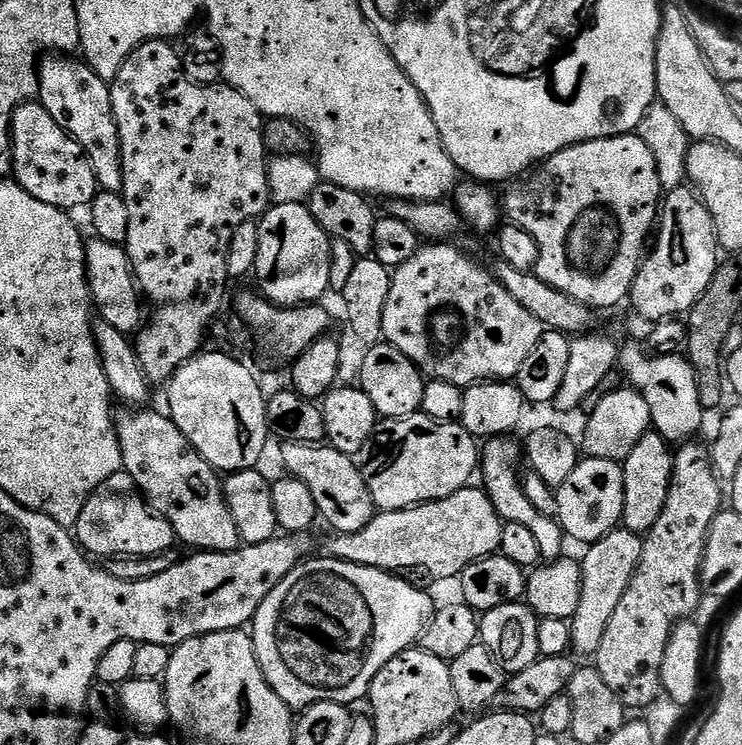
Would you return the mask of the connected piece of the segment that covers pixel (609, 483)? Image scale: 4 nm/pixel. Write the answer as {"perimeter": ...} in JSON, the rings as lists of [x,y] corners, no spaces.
{"perimeter":[[[589,456],[581,459],[578,466],[570,473],[570,478],[562,482],[562,486],[556,489],[556,501],[558,502],[558,514],[555,519],[560,521],[565,537],[569,541],[577,540],[581,546],[595,544],[606,534],[610,534],[617,528],[624,518],[624,470],[615,460],[603,460]]]}

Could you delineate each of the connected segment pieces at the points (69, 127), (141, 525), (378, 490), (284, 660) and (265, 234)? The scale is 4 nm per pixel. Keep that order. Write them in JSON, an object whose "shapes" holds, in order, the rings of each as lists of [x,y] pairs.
{"shapes":[[[[52,54],[41,59],[39,103],[43,104],[50,118],[58,121],[83,146],[94,166],[97,185],[106,192],[120,192],[124,186],[124,171],[112,89],[109,81],[103,80],[83,59],[72,59],[76,58],[64,54]]],[[[123,470],[106,478],[106,482],[98,486],[78,518],[74,535],[85,553],[103,558],[161,556],[177,543],[174,529],[163,516],[152,511],[148,501],[140,495],[134,478],[130,478]]],[[[417,414],[377,423],[367,453],[368,461],[363,461],[362,471],[377,509],[397,512],[441,500],[469,487],[471,480],[468,479],[477,475],[481,455],[477,437],[470,435],[463,424],[443,424],[429,416]]],[[[335,558],[316,559],[305,559],[297,568],[290,570],[290,574],[286,574],[286,578],[282,578],[282,582],[278,582],[278,586],[274,586],[274,590],[270,590],[270,594],[262,602],[262,606],[258,606],[256,615],[250,621],[252,645],[256,651],[262,674],[274,690],[274,694],[278,694],[278,698],[282,698],[282,702],[286,702],[286,706],[293,710],[303,710],[318,702],[338,702],[352,706],[355,705],[355,700],[363,701],[367,697],[368,689],[371,688],[378,670],[382,670],[382,666],[386,666],[386,662],[390,662],[398,654],[402,654],[419,641],[420,637],[424,635],[424,627],[432,621],[434,611],[434,603],[432,604],[431,598],[423,592],[425,589],[423,587],[415,588],[408,581],[411,579],[405,578],[403,575],[384,572],[380,568],[358,566]]],[[[272,204],[268,211],[259,217],[258,223],[260,233],[254,276],[255,279],[260,279],[259,291],[273,304],[281,306],[299,306],[323,301],[324,292],[329,291],[332,240],[313,218],[312,211],[303,204]]]]}

